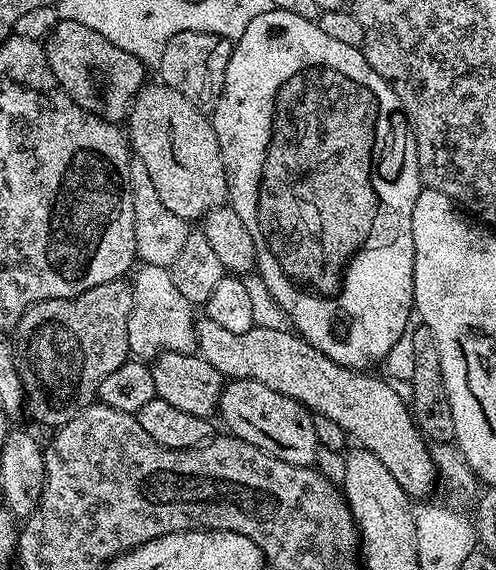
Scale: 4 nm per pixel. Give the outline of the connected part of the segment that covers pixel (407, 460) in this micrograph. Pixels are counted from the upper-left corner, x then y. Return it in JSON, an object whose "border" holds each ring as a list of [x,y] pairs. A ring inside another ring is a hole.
{"border":[[[200,318],[196,321],[196,347],[200,357],[210,362],[210,366],[214,366],[214,370],[221,372],[228,380],[262,382],[262,386],[270,386],[270,390],[278,390],[278,394],[294,398],[309,412],[317,412],[338,422],[345,436],[370,454],[374,454],[374,458],[380,459],[382,466],[386,466],[386,470],[394,474],[398,486],[402,486],[402,490],[406,490],[408,496],[413,498],[424,496],[435,486],[436,480],[438,481],[438,469],[432,460],[429,441],[417,428],[415,420],[412,419],[412,409],[405,397],[398,394],[395,383],[387,384],[376,376],[368,376],[372,374],[367,371],[346,368],[326,358],[322,350],[310,346],[310,342],[306,342],[303,336],[292,330],[283,332],[254,327],[246,330],[246,334],[234,334],[231,330],[218,326],[218,322]]]}

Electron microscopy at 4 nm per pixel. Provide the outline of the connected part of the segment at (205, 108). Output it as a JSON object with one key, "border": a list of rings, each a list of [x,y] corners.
{"border":[[[183,32],[174,34],[162,50],[158,65],[159,79],[168,88],[178,90],[186,102],[205,114],[211,113],[220,100],[220,92],[226,82],[226,66],[230,66],[233,41],[226,36],[215,36],[213,32]]]}

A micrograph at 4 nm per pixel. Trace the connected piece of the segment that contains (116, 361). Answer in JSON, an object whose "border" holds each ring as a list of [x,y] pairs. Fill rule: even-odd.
{"border":[[[123,279],[111,280],[110,282],[102,282],[102,286],[94,286],[90,290],[86,290],[77,296],[70,298],[50,298],[43,300],[37,304],[31,304],[22,314],[22,318],[18,322],[14,333],[14,355],[16,358],[16,369],[18,370],[18,378],[24,387],[24,407],[27,415],[32,415],[40,424],[45,424],[49,430],[61,428],[66,422],[70,422],[70,418],[77,416],[83,408],[88,407],[97,399],[96,391],[98,386],[102,386],[102,378],[107,378],[113,370],[118,370],[118,366],[122,366],[125,360],[129,359],[128,351],[128,319],[130,318],[130,310],[132,309],[132,286],[131,283],[125,282]]]}

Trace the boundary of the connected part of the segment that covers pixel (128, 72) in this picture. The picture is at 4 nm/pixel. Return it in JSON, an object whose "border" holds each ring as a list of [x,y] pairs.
{"border":[[[61,20],[54,26],[44,44],[44,52],[48,55],[54,78],[64,87],[66,95],[75,104],[82,106],[82,110],[92,112],[104,120],[127,121],[132,100],[146,84],[146,65],[134,58],[134,54],[118,50],[118,46],[106,42],[102,34],[90,30],[90,26],[82,26],[82,22],[73,20]]]}

